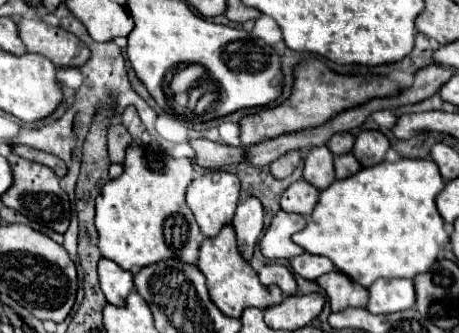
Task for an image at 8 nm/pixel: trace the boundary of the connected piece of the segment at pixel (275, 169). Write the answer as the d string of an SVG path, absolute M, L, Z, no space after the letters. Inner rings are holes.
M293 151L293 153L285 153L283 157L279 157L277 161L271 163L271 173L275 179L285 179L287 175L291 175L297 165L301 163L303 159L303 153L301 151Z

